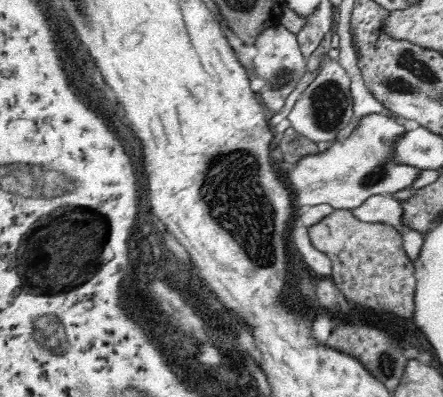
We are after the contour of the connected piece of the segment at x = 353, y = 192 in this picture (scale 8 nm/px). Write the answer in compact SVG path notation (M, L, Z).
M371 113L362 116L358 126L347 138L333 142L331 148L325 150L323 154L307 156L295 168L287 168L293 193L297 197L297 208L327 205L333 211L347 210L347 213L351 214L351 210L361 208L367 203L367 200L375 196L393 197L407 192L423 178L421 167L401 162L401 159L397 157L399 142L402 142L407 134L407 128L393 116L387 116L383 113Z

